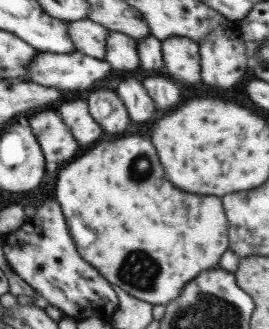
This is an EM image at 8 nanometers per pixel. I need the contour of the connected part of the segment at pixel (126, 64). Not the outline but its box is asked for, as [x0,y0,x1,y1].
[104,32,139,70]

